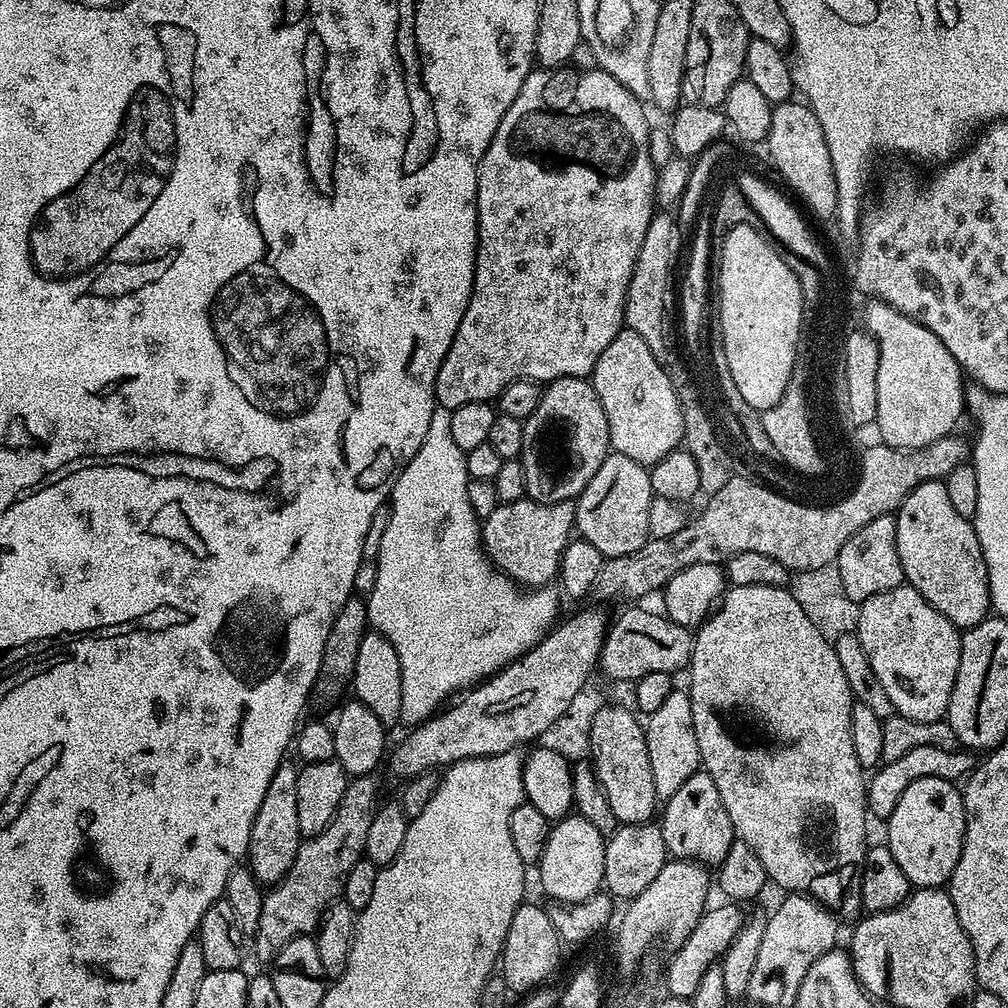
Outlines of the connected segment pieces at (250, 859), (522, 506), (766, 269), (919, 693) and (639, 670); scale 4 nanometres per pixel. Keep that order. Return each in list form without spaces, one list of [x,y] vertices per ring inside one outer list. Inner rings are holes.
[[[291,762],[280,764],[278,770],[274,770],[274,778],[270,778],[266,798],[262,798],[262,806],[258,806],[258,814],[254,818],[254,826],[250,830],[246,860],[248,867],[255,874],[256,880],[264,886],[276,884],[289,872],[302,843],[298,830],[299,773],[300,768],[292,765]]]
[[[527,498],[499,504],[494,514],[483,517],[482,543],[484,554],[512,580],[525,589],[542,588],[557,579],[560,556],[574,532],[576,506],[573,501],[539,504]]]
[[[734,226],[722,242],[721,252],[721,278],[718,281],[718,297],[721,304],[720,318],[722,326],[722,346],[726,350],[726,362],[729,364],[730,374],[737,387],[737,394],[741,401],[748,403],[750,407],[756,408],[757,413],[770,410],[770,406],[774,406],[782,398],[782,394],[786,394],[786,386],[790,382],[791,372],[796,365],[798,357],[797,348],[799,346],[800,324],[803,321],[803,287],[799,278],[792,273],[792,268],[776,253],[777,245],[771,239],[761,238],[758,233],[750,226]]]
[[[901,586],[859,605],[855,634],[897,713],[914,722],[945,719],[960,661],[961,633],[918,590]]]
[[[628,606],[620,617],[608,625],[604,648],[598,661],[599,671],[612,680],[641,680],[646,674],[683,673],[692,663],[693,633],[659,611],[651,612],[644,606]]]

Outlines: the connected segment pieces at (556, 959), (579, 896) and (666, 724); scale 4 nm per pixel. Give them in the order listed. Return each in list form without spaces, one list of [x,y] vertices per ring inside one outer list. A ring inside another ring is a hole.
[[[525,902],[510,918],[510,930],[506,934],[504,950],[498,961],[499,971],[513,993],[527,993],[541,987],[549,978],[548,975],[560,964],[562,941],[550,918],[547,907],[539,908],[536,904]]]
[[[569,814],[549,827],[546,846],[538,861],[540,884],[546,895],[563,904],[582,903],[601,891],[604,883],[605,837],[586,818]]]
[[[673,690],[661,708],[650,713],[644,737],[650,754],[650,770],[654,774],[654,790],[661,801],[669,800],[690,774],[702,768],[698,738],[694,734],[694,710],[687,691]]]

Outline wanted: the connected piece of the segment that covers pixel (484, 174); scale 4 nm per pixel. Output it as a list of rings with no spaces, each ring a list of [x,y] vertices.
[[[561,66],[552,71],[533,70],[529,72],[526,82],[522,82],[522,90],[518,90],[518,98],[514,98],[514,102],[510,102],[510,110],[506,110],[506,114],[502,118],[502,122],[494,134],[494,138],[490,142],[490,146],[482,158],[480,169],[478,170],[478,190],[476,191],[476,273],[474,274],[474,286],[470,294],[470,302],[466,306],[466,314],[462,314],[462,322],[454,334],[454,342],[450,346],[450,350],[446,354],[442,366],[438,370],[438,378],[436,379],[436,402],[441,408],[454,409],[458,406],[466,406],[466,402],[482,402],[483,400],[489,402],[495,401],[502,389],[506,386],[510,386],[510,382],[514,382],[515,380],[551,382],[553,380],[560,380],[564,376],[591,377],[594,366],[602,354],[602,350],[606,350],[606,346],[610,346],[610,342],[614,342],[614,338],[620,333],[621,328],[625,327],[624,303],[626,302],[628,287],[630,286],[630,278],[634,274],[638,250],[642,250],[642,238],[646,238],[646,230],[650,226],[654,215],[654,205],[657,203],[656,174],[658,165],[652,161],[652,155],[650,154],[650,146],[648,145],[650,121],[644,117],[644,108],[640,105],[643,104],[641,97],[634,95],[630,90],[626,90],[626,86],[622,86],[622,82],[618,82],[608,72],[603,70],[595,71],[596,72],[575,72],[572,66]]]

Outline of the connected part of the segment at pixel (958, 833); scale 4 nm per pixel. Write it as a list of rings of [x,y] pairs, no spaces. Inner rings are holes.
[[[927,776],[918,778],[918,782],[910,782],[910,786],[902,790],[902,798],[898,798],[898,806],[894,806],[894,814],[890,814],[886,828],[890,854],[894,854],[894,862],[902,866],[902,874],[906,874],[908,881],[916,888],[944,888],[954,874],[954,866],[958,866],[964,845],[966,814],[961,789],[953,781],[943,780],[941,776]]]

